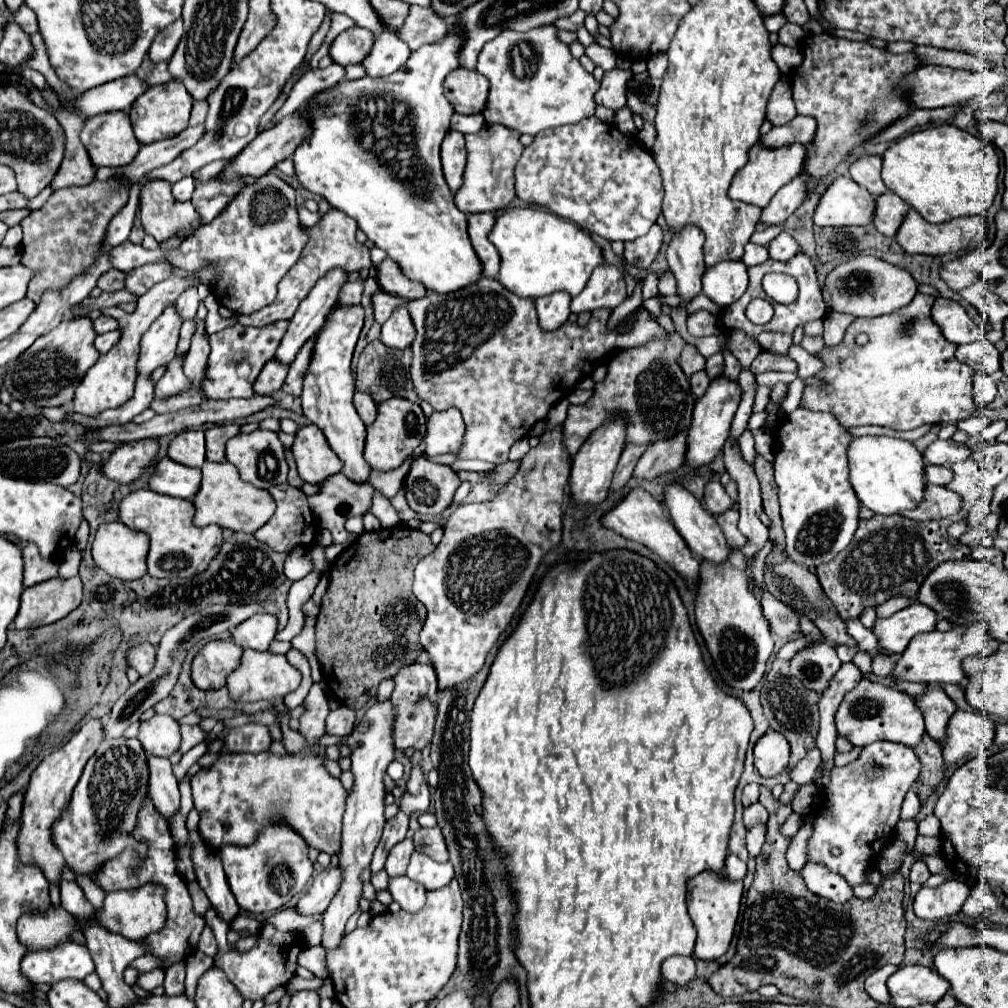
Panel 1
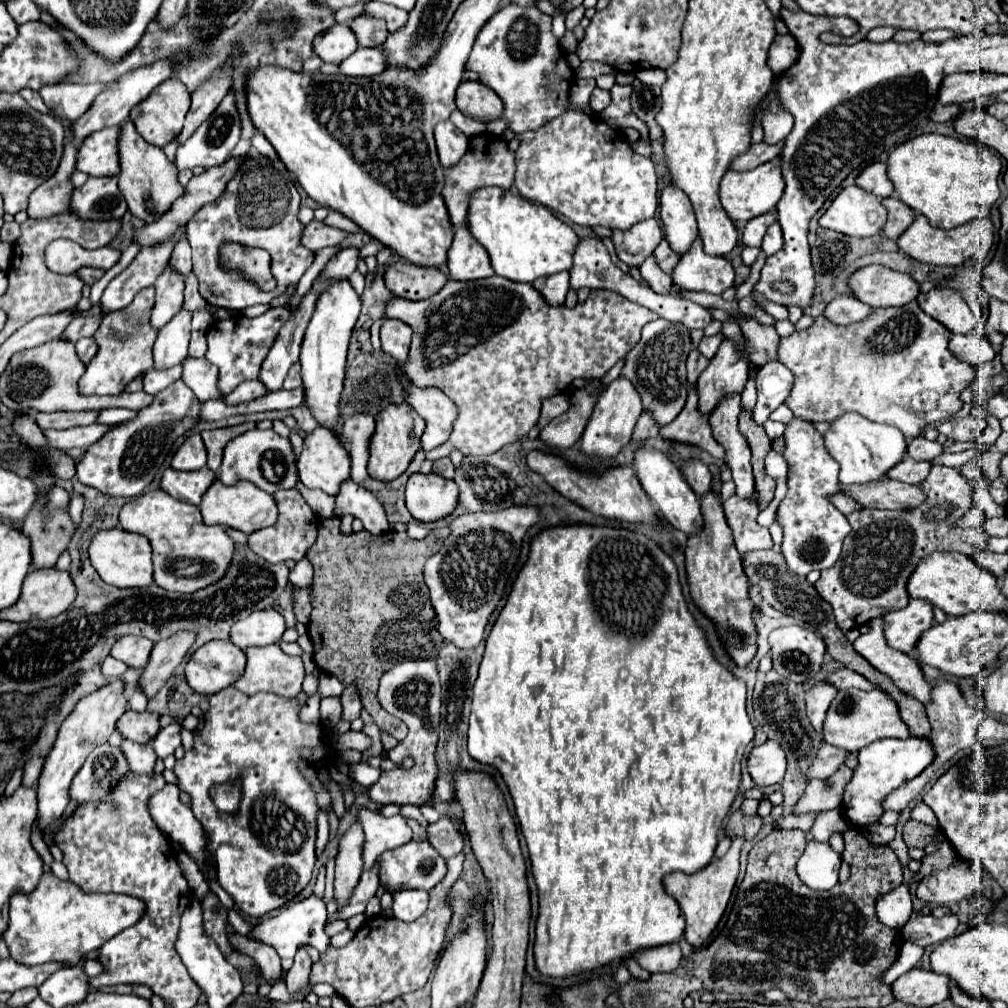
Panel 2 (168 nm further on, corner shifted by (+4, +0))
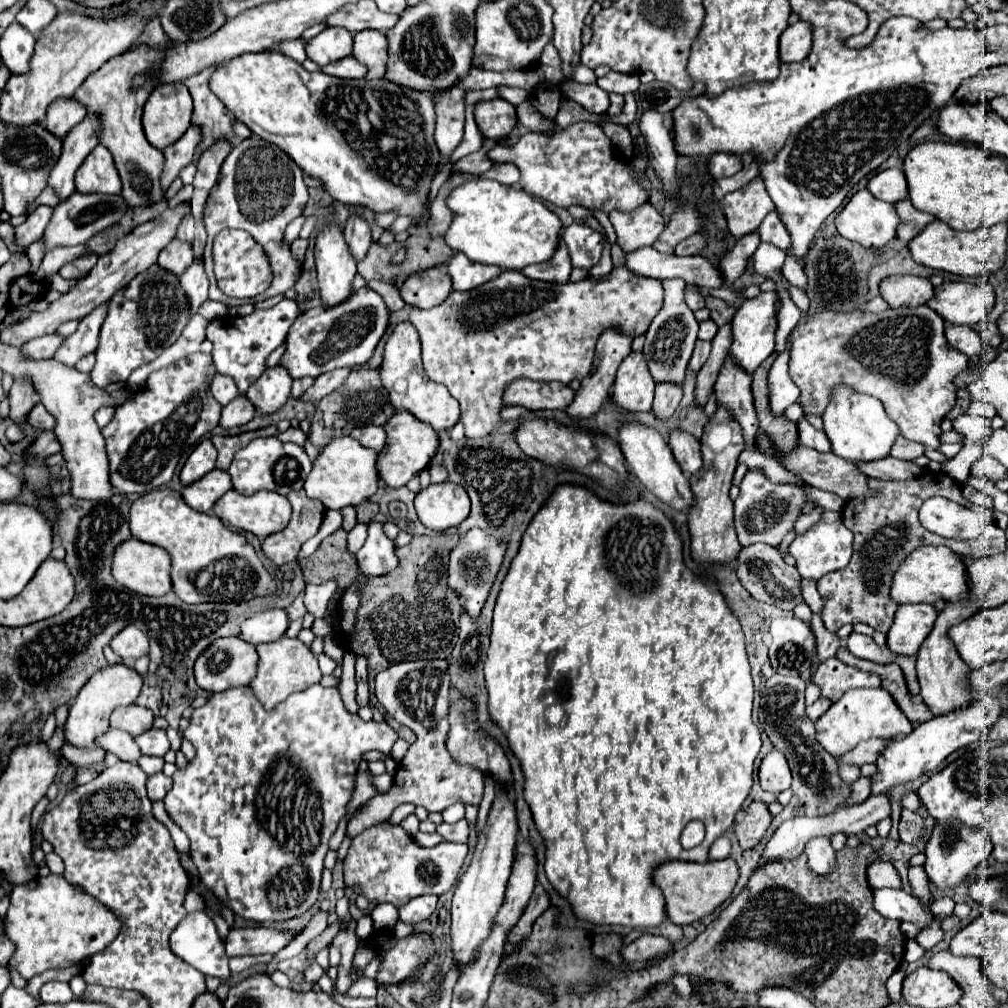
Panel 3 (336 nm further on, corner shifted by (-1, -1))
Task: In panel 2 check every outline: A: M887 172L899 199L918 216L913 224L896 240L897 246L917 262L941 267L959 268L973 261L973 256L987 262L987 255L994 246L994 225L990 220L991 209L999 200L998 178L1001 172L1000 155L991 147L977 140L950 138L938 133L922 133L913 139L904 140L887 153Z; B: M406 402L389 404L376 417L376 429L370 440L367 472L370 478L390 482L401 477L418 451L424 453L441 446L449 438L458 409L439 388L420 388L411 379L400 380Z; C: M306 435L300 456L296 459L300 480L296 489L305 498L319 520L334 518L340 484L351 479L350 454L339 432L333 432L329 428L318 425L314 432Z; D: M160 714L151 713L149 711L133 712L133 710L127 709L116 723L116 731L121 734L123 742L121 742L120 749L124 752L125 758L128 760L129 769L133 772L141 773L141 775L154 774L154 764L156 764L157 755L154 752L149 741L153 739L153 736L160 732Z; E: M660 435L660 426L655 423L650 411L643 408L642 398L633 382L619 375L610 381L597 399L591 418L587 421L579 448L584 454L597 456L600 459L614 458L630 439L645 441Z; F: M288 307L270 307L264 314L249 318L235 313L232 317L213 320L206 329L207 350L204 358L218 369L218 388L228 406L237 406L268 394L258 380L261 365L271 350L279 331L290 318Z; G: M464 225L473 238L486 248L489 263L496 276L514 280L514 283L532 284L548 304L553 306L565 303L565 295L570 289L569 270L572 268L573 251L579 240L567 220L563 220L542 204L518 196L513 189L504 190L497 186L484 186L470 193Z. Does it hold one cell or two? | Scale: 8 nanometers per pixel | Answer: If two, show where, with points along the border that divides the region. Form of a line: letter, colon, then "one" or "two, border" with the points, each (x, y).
A: two, border (918, 214), (921, 213), (931, 224), (943, 229), (960, 226), (973, 218), (989, 217)
B: two, border (405, 402), (424, 420), (425, 427), (422, 435), (421, 449)
C: two, border (300, 480), (309, 488), (321, 489), (335, 497)
D: two, border (123, 738), (125, 737), (138, 743), (148, 743)
E: two, border (645, 410), (638, 417), (632, 429), (632, 438)
F: two, border (257, 379), (249, 379), (239, 383), (223, 396)
G: two, border (568, 271), (561, 270), (554, 274), (541, 275), (532, 283)

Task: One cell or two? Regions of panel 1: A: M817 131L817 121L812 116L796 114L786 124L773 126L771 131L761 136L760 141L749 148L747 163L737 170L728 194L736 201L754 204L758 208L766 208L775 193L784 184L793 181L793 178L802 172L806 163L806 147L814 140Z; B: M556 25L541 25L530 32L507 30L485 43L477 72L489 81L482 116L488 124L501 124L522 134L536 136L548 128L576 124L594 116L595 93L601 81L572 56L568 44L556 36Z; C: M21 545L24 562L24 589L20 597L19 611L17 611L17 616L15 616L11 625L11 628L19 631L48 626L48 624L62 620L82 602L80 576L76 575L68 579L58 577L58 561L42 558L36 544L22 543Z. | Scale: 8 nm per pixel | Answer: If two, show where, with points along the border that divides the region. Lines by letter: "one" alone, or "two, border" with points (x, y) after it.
A: two, border (760, 141), (763, 146), (768, 147), (779, 147), (793, 142), (804, 144)
B: one
C: two, border (57, 577), (52, 577), (45, 581), (40, 581), (31, 587), (24, 588)

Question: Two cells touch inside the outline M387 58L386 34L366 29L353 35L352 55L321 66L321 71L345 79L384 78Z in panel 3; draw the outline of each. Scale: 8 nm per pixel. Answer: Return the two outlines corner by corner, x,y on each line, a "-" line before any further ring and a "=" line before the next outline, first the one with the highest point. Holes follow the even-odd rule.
366,29
353,35
353,55
368,67
366,78
384,78
388,58
385,33
=
354,55
343,57
343,59
329,63
329,65
321,66
322,73
332,75
333,77
341,77
345,79
363,79
368,74
368,67
364,63
358,61

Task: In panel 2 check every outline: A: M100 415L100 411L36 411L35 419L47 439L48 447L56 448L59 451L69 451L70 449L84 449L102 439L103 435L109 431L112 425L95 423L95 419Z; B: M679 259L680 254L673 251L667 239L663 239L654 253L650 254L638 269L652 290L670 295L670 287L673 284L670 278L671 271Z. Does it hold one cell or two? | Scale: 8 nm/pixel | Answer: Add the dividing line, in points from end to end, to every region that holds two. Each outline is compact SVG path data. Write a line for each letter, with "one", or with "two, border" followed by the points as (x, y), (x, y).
A: two, border (94, 423), (60, 429), (47, 428), (44, 431)
B: two, border (654, 253), (657, 264), (669, 275)

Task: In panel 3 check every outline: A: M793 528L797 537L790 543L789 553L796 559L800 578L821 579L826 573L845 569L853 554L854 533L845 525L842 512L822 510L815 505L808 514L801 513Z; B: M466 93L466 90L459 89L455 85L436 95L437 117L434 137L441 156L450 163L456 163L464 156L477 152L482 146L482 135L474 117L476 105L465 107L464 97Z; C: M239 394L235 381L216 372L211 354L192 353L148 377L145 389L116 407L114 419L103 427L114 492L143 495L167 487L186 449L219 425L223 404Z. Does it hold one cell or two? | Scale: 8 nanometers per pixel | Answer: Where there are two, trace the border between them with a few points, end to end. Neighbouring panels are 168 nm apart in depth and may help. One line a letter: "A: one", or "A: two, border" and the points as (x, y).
A: two, border (823, 510), (806, 530), (800, 531), (797, 534)
B: two, border (465, 107), (463, 110), (463, 138), (446, 160)
C: two, border (217, 372), (210, 378), (208, 387), (210, 394), (222, 405)

